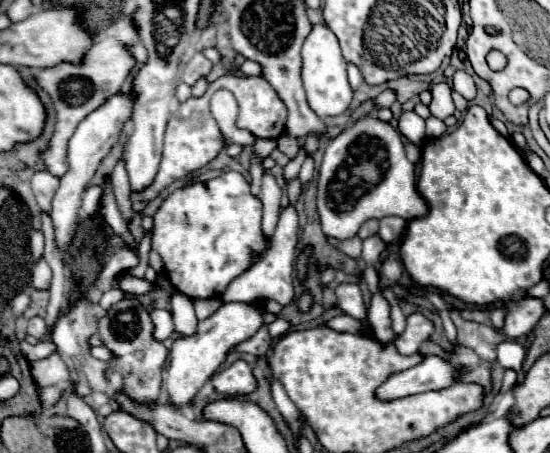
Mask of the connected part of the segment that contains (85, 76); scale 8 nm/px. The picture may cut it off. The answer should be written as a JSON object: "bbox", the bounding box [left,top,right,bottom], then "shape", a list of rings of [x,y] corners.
{"bbox":[33,18,137,178],"shape":[[[125,18],[125,20],[121,20],[121,24],[115,28],[113,34],[95,38],[93,44],[87,48],[81,62],[77,62],[77,64],[61,62],[61,64],[45,68],[45,70],[33,70],[35,82],[51,96],[51,100],[55,104],[55,116],[57,116],[49,146],[41,152],[43,166],[49,174],[53,174],[57,178],[61,178],[61,174],[65,174],[65,170],[67,170],[65,146],[67,146],[67,140],[71,138],[73,130],[77,128],[77,124],[83,118],[87,118],[93,110],[103,106],[113,94],[117,94],[121,90],[121,84],[125,82],[125,78],[129,76],[129,72],[135,64],[135,60],[129,56],[129,44],[135,44],[135,42],[137,42],[137,34],[133,34],[131,22],[129,22],[129,18]]]}

